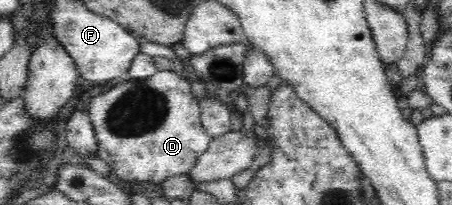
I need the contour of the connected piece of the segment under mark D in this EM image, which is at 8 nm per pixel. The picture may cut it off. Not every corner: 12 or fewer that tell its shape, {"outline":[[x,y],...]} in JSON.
{"outline":[[174,69],[115,83],[86,113],[125,182],[190,174],[212,138]]}

